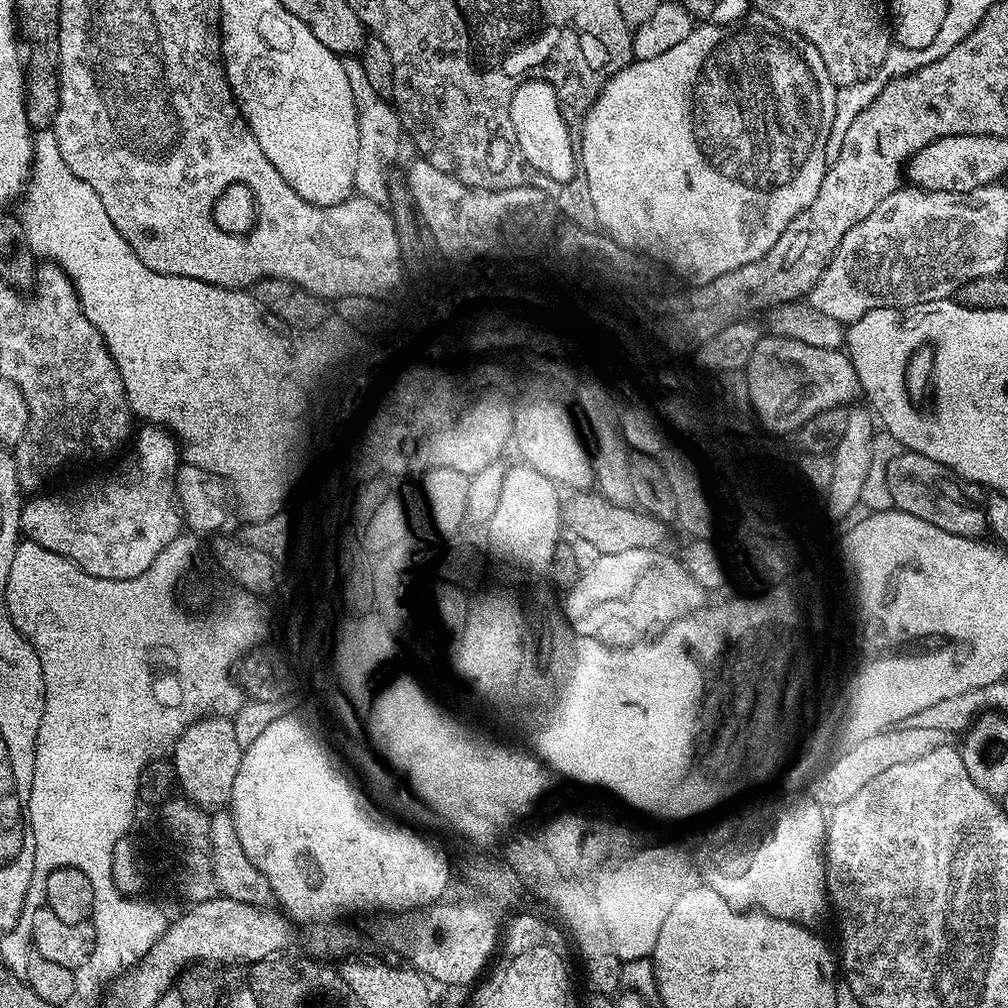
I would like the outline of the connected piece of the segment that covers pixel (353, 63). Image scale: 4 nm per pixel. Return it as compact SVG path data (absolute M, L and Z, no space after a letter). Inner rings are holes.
M347 57L344 60L344 69L350 81L359 126L358 163L355 167L358 181L354 190L357 195L384 196L387 195L390 183L387 172L400 150L400 136L402 140L404 134L400 115L385 97L374 90L359 57Z

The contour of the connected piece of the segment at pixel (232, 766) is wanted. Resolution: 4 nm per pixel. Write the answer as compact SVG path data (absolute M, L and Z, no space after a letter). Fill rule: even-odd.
M224 718L196 720L176 739L170 753L172 769L176 771L179 791L189 804L203 810L220 810L229 803L234 786L234 774L240 765L240 743L234 738L232 725Z

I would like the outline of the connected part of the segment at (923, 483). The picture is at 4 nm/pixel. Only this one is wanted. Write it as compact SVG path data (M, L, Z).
M905 451L896 464L896 494L901 511L922 517L947 533L977 539L987 531L990 510L985 489L975 481L958 477L944 464L920 452Z

